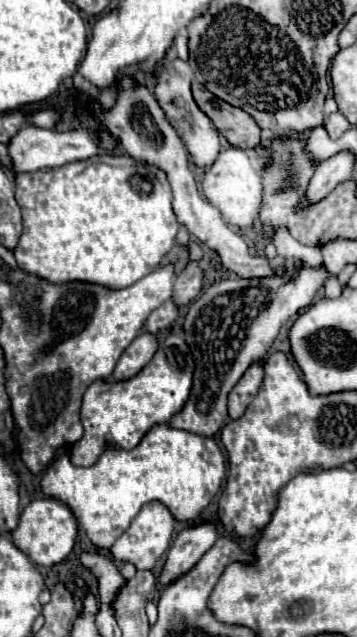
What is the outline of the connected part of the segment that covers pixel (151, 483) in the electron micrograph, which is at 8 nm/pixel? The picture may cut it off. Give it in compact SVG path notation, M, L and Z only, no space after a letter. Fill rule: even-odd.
M162 424L154 426L134 450L106 448L98 462L88 468L74 466L68 454L60 454L44 470L40 486L46 496L62 500L74 510L96 548L108 550L150 500L166 504L180 522L196 520L218 494L224 474L226 462L214 438L202 438Z

